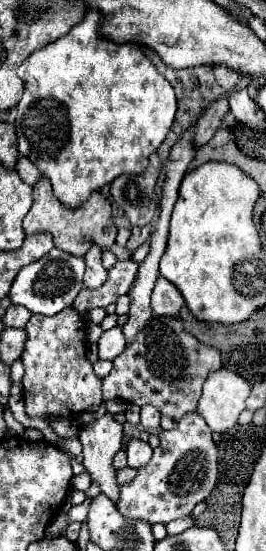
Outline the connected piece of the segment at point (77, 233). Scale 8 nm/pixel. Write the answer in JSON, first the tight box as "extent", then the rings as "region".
{"extent":[24,178,116,256],"region":[[[40,178],[34,184],[34,204],[30,208],[30,212],[24,218],[24,232],[26,234],[36,234],[36,232],[48,232],[54,238],[54,246],[70,252],[74,256],[84,256],[90,248],[90,244],[98,244],[102,250],[108,250],[114,242],[116,242],[116,224],[112,222],[112,206],[110,200],[106,196],[102,196],[100,192],[92,192],[88,202],[84,202],[78,208],[66,208],[62,206],[60,200],[56,200],[56,196],[52,194],[50,182],[48,178]]]}

